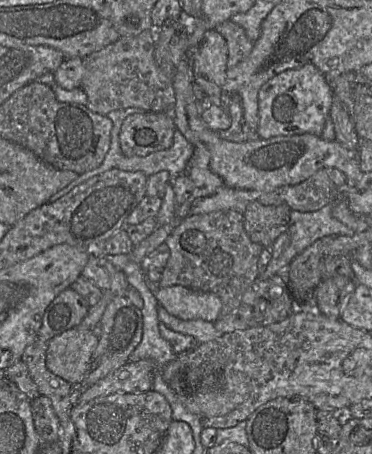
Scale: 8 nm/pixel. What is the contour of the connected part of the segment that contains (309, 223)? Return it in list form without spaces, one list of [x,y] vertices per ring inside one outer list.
[[[334,202],[329,203],[314,212],[299,212],[291,210],[288,228],[269,248],[271,251],[271,260],[264,273],[259,275],[259,278],[268,279],[274,275],[284,275],[291,261],[320,238],[325,236],[352,236],[355,234],[353,230],[333,217],[333,205]]]

